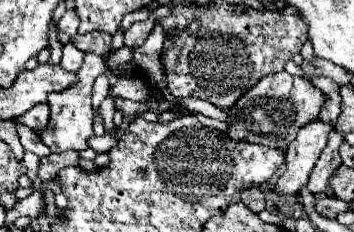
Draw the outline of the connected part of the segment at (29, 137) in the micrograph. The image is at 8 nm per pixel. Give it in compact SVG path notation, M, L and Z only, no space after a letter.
M17 124L17 132L19 132L19 138L23 140L23 148L25 148L25 150L37 154L39 158L51 154L49 148L37 138L37 134L35 134L31 128L27 128L27 126L19 126L19 124Z

